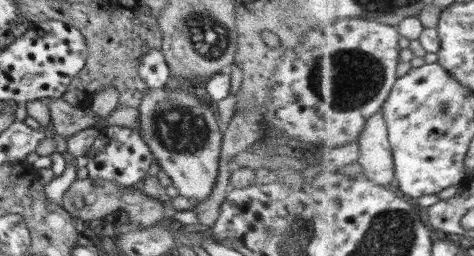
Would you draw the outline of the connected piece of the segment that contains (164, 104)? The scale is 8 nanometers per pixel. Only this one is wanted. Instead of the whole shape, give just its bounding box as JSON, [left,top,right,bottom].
[136,86,221,203]

